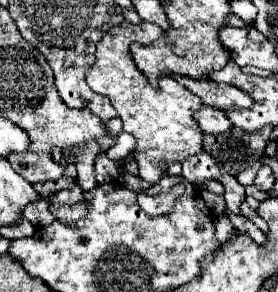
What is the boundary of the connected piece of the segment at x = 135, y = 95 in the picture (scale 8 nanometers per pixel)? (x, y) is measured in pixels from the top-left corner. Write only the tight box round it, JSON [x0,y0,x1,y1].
[85,22,201,184]

